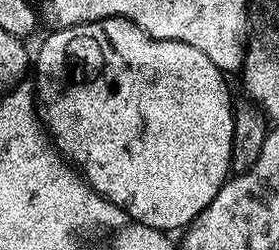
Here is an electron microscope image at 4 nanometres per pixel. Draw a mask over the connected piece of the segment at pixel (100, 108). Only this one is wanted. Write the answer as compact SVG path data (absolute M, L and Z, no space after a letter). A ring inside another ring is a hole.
M105 19L76 25L68 29L50 31L38 51L38 60L32 63L32 82L36 92L36 110L46 135L63 160L69 161L90 187L101 195L107 203L116 205L125 213L127 220L155 227L157 231L174 233L174 230L185 229L198 218L198 215L214 200L216 193L226 184L231 174L230 158L232 157L232 125L234 124L235 104L230 104L230 87L226 84L227 76L200 49L184 45L184 41L151 39L132 21L127 19Z

